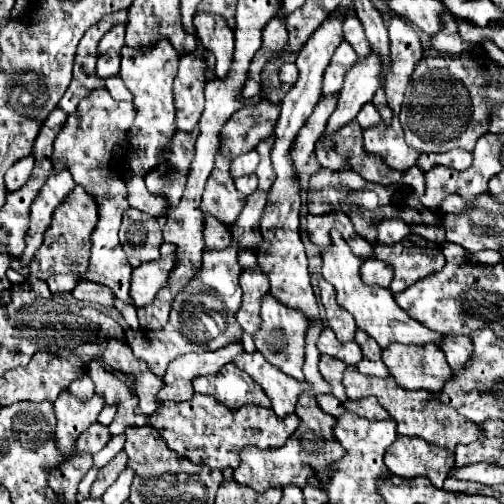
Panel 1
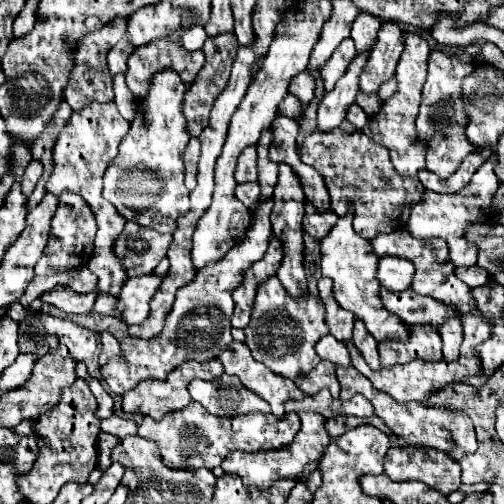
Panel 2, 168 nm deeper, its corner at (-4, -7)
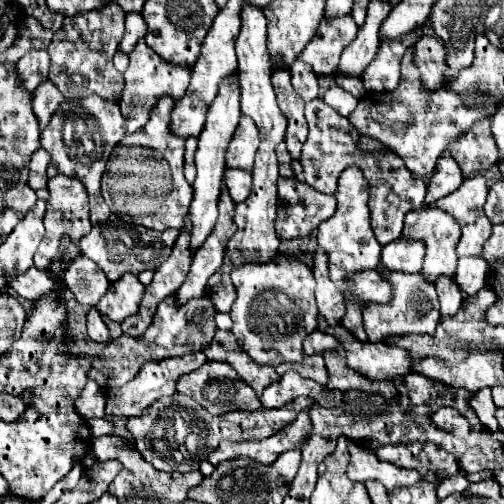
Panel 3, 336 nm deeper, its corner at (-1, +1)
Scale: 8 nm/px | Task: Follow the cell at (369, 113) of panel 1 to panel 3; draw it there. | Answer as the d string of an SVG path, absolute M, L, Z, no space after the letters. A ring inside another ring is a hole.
M332 84L332 86L326 90L324 102L330 104L330 106L332 106L338 114L342 114L342 116L348 116L348 114L356 108L356 104L358 104L358 100L356 100L352 94L348 94L346 90L338 88L336 84Z

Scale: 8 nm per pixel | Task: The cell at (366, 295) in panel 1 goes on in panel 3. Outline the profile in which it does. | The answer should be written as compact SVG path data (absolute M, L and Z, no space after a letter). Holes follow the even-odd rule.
M350 166L346 168L340 178L338 178L338 190L336 190L336 200L338 200L338 208L334 212L334 216L326 222L322 222L318 226L318 244L322 248L326 248L330 262L330 280L334 284L338 284L338 288L342 290L342 294L348 300L358 300L348 292L348 284L346 284L346 276L360 272L360 270L368 270L368 268L376 268L378 260L380 260L380 250L382 246L378 244L372 228L370 228L370 208L368 208L368 198L370 198L370 190L368 190L368 180L364 178L362 170L358 166Z

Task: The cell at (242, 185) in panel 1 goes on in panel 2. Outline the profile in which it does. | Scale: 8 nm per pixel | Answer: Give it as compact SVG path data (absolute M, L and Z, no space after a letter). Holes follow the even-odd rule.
M243 182L243 184L237 186L235 196L251 210L259 202L259 184L257 182Z

